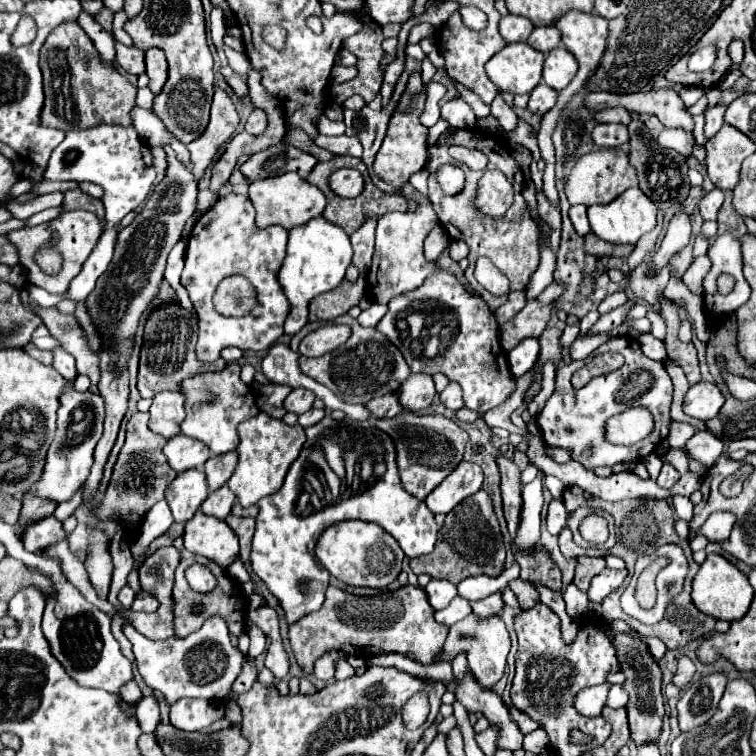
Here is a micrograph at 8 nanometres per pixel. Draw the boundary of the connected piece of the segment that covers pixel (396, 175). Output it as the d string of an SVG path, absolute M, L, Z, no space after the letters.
M413 73L411 79L409 79L409 85L391 117L391 123L389 123L389 129L387 129L387 137L375 157L375 173L389 185L393 185L395 189L403 189L403 185L409 181L409 177L423 169L425 167L425 161L427 161L427 127L423 127L419 123L419 117L423 113L423 107L425 107L425 85L421 81L421 75L419 73Z

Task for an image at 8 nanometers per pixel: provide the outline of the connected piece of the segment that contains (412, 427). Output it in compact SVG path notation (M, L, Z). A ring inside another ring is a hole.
M399 413L393 419L375 419L373 425L385 431L397 449L397 467L403 487L417 499L425 499L429 491L433 491L461 461L467 443L467 431L459 427L453 419L443 415L415 415L415 413Z

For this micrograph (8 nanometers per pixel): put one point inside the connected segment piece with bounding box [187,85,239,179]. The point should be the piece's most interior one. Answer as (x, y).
(224, 119)

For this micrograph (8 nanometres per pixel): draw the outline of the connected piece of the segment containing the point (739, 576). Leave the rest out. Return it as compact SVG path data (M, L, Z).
M707 555L705 563L701 565L699 573L693 579L693 591L691 591L695 607L703 611L705 615L711 615L715 619L723 621L737 621L745 617L749 611L749 605L753 601L753 587L745 573L741 573L731 561L727 561L723 555Z

